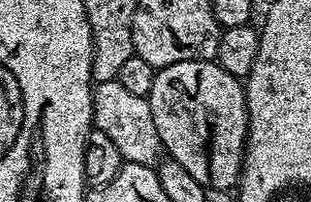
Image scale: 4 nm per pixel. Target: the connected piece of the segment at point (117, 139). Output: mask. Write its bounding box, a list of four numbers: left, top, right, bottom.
[92,79,163,166]

